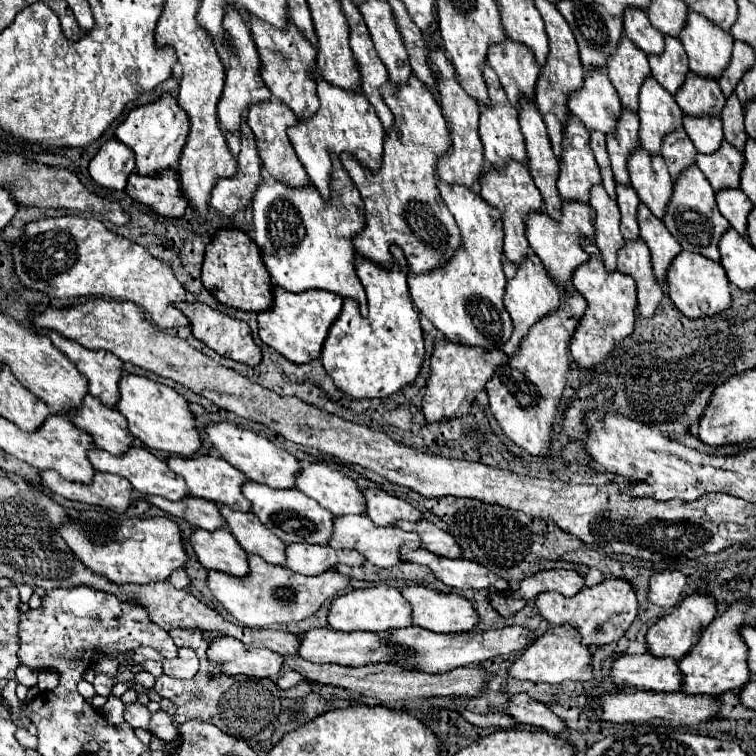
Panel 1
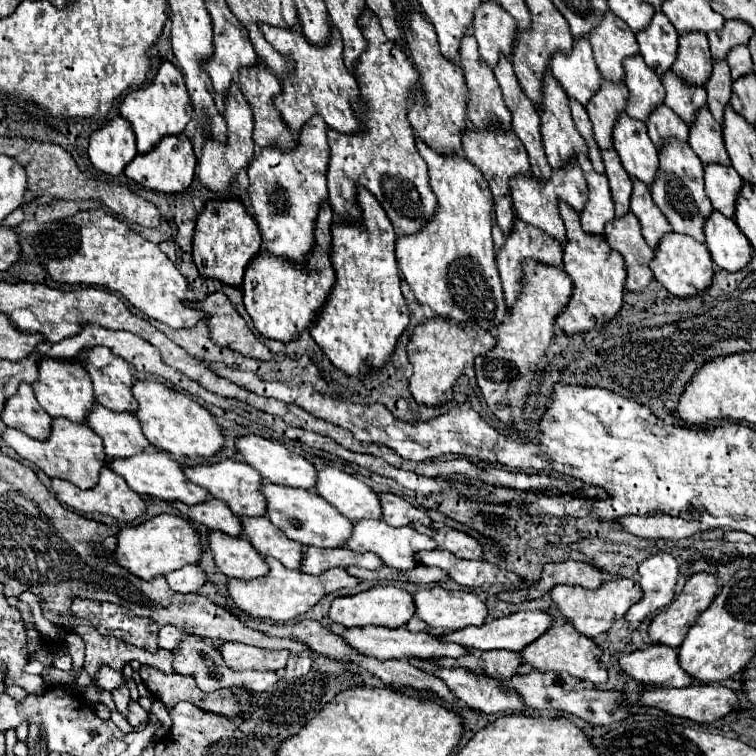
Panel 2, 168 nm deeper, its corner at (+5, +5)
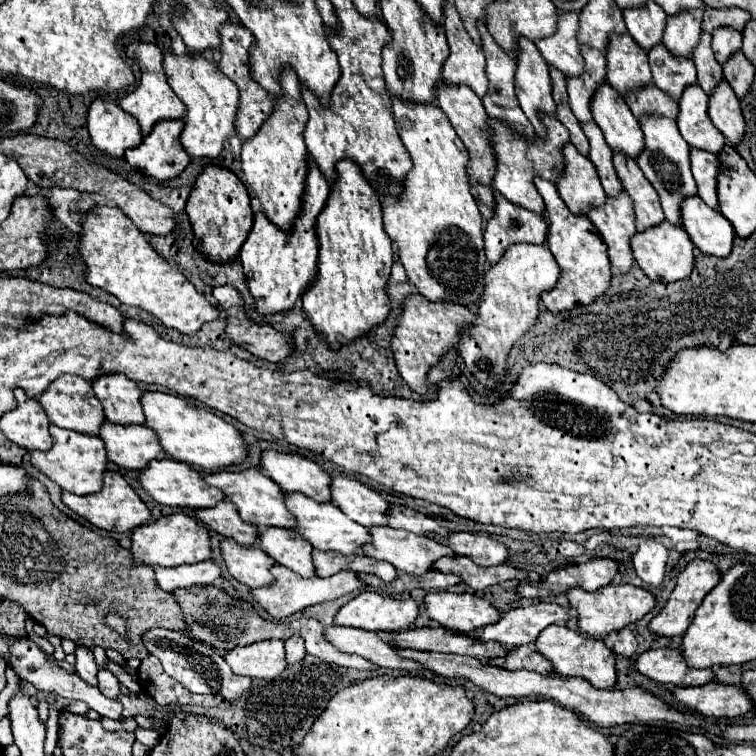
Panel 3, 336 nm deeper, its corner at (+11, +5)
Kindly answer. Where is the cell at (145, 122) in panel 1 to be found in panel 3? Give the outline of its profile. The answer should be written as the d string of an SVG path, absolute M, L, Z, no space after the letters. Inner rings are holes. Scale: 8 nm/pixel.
M138 42L138 44L130 44L126 48L126 54L130 58L138 58L140 68L144 68L144 70L142 70L140 86L134 92L130 92L126 98L120 100L120 108L138 120L138 124L142 128L142 136L148 136L152 132L154 124L160 122L160 120L178 120L178 118L182 118L184 112L186 112L186 106L180 102L180 98L174 94L174 90L170 88L170 84L166 80L166 72L162 68L164 56L162 56L160 48L156 44Z

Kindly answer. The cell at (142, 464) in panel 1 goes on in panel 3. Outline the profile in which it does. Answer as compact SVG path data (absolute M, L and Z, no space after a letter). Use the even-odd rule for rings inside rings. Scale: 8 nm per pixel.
M162 458L162 460L152 460L148 462L148 466L144 466L140 470L138 476L138 484L160 504L166 506L178 506L178 508L210 508L216 506L220 500L224 500L224 494L212 486L208 486L202 476L190 468L184 462L172 460L172 458Z

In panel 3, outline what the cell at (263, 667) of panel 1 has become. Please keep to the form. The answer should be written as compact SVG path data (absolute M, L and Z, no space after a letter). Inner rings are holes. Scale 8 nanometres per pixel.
M264 640L248 646L236 646L224 656L224 660L238 676L270 680L270 678L276 678L286 668L284 642Z

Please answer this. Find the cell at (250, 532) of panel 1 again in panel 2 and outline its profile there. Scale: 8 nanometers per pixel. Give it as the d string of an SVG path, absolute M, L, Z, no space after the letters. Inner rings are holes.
M242 518L244 536L252 542L252 546L262 556L272 556L280 560L286 568L300 570L304 546L300 542L294 542L282 534L268 518Z

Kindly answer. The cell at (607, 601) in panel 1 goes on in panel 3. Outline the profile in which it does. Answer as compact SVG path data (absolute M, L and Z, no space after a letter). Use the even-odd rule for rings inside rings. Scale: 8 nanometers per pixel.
M608 584L594 592L586 592L584 588L570 588L566 592L566 596L570 600L570 606L578 614L580 632L584 632L592 638L602 638L604 634L620 630L626 624L634 624L636 620L640 620L654 608L654 596L648 590L632 586L632 584L618 584L618 586Z

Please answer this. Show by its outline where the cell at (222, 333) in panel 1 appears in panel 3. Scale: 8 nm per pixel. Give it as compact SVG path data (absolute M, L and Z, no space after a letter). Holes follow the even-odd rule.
M218 286L212 290L212 296L218 298L218 306L228 314L226 334L234 344L268 362L280 362L290 354L290 336L274 330L272 326L258 326L250 322L240 306L240 296L232 286Z

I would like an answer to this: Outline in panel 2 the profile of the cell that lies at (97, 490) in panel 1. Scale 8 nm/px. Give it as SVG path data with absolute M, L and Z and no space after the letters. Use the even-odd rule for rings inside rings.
M106 466L100 472L100 482L90 490L80 490L78 486L74 486L74 484L70 484L66 480L58 480L58 478L52 480L52 488L58 494L62 504L66 504L68 508L74 508L78 512L100 512L100 514L112 516L112 518L116 518L120 522L132 522L132 520L136 520L136 518L146 514L144 500L134 490L130 490L128 484L118 474L114 474Z

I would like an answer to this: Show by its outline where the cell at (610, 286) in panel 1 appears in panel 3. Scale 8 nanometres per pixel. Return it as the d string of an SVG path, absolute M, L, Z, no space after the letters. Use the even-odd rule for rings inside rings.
M536 178L534 184L536 184L540 196L544 198L546 214L548 214L548 222L550 222L548 248L560 266L560 280L554 286L554 290L542 294L542 302L554 314L572 310L578 304L592 304L594 300L598 300L600 296L606 294L606 290L610 286L610 278L612 278L604 240L600 238L600 234L596 234L596 226L592 226L592 222L588 218L576 218L564 206L564 200L560 198L560 194L552 182Z

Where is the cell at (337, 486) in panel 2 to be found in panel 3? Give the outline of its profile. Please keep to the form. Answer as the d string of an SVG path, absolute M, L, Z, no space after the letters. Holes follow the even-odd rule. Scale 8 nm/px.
M334 476L330 482L332 504L338 506L354 522L372 528L384 526L388 502L372 488L346 476Z

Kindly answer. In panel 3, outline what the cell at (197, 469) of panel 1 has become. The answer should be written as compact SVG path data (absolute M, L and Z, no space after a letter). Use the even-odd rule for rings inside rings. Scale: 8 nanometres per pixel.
M248 468L240 472L218 470L218 472L206 474L204 478L208 480L210 486L216 486L224 492L224 496L238 508L238 514L244 522L252 522L258 528L260 526L280 526L280 528L292 526L292 518L288 518L288 510L284 510L284 492L276 482L272 482L258 468Z

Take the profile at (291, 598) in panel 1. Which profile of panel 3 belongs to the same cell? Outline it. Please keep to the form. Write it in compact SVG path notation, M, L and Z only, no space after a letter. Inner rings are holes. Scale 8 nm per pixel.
M274 564L272 566L272 576L274 576L274 582L268 584L268 586L262 586L262 588L254 588L252 590L252 596L258 600L258 604L274 618L274 620L284 620L288 616L292 616L294 612L300 612L304 610L306 606L314 606L314 604L320 604L320 602L328 602L328 600L336 600L344 594L350 594L358 588L362 588L362 582L356 578L356 572L352 570L344 570L344 572L336 572L328 578L302 578L298 576L296 572L280 566L280 564Z

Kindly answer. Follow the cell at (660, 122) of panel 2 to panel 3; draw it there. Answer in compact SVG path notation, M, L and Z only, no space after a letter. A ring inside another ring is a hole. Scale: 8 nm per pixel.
M648 86L648 90L640 90L640 94L628 94L626 104L630 106L636 120L642 116L666 116L676 120L678 118L678 102L672 102L668 94L656 90L656 86Z

